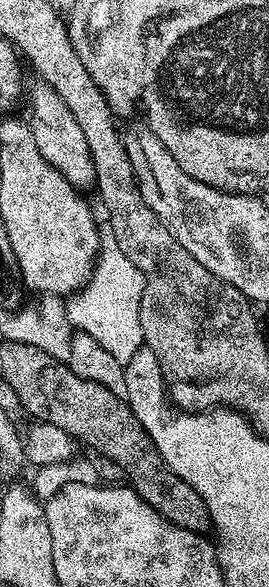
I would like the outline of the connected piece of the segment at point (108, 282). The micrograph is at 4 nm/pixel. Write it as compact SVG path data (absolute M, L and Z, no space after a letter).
M113 237L101 238L101 250L93 266L92 276L84 289L79 290L66 305L67 314L76 319L85 336L92 337L104 350L114 355L121 363L126 363L142 347L143 331L139 312L141 310L144 276L135 267Z

